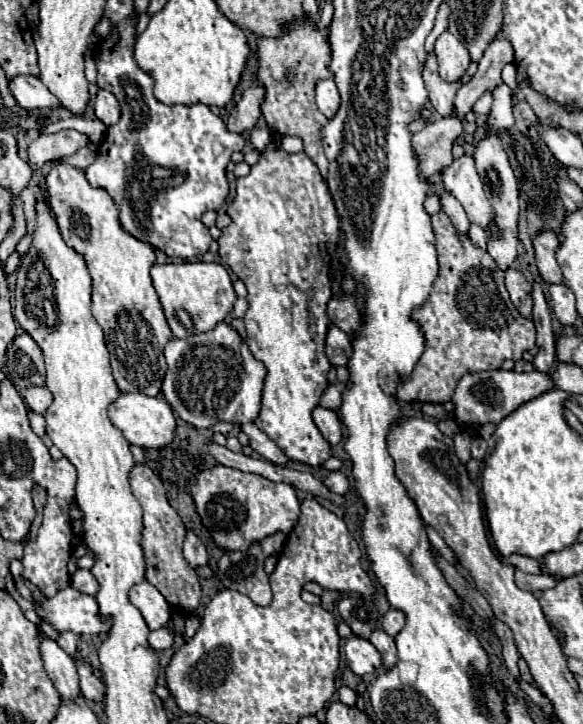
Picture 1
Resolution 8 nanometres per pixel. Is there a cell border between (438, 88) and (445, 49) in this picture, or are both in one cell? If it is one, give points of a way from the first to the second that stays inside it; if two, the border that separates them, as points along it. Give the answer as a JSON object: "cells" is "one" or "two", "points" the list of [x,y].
{"cells":"two","points":[[434,53],[437,58],[440,76],[444,80],[446,80],[446,82],[458,81]]}

